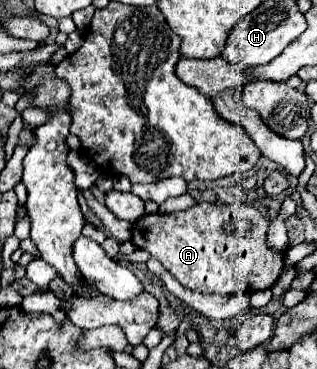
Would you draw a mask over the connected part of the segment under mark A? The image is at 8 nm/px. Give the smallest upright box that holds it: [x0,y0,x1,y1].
[131,202,285,296]

